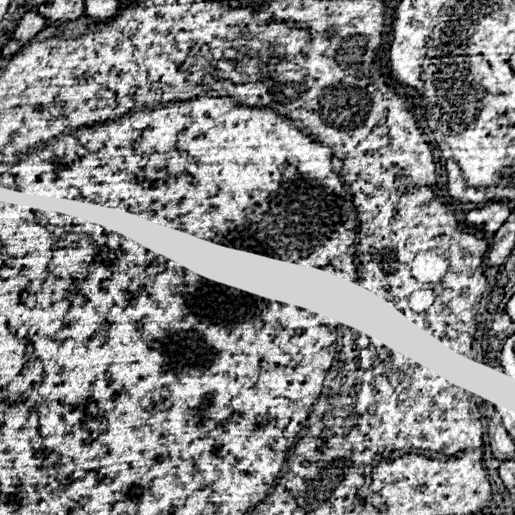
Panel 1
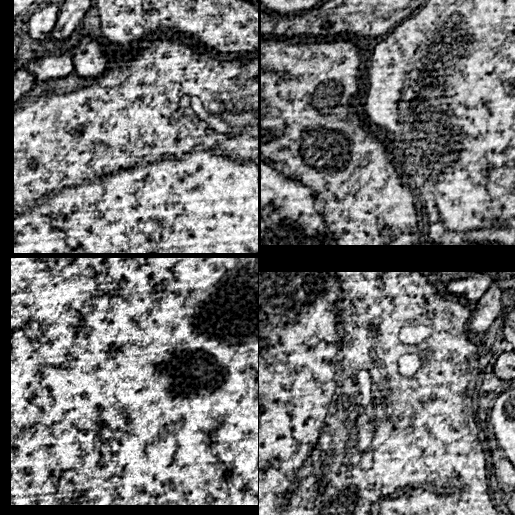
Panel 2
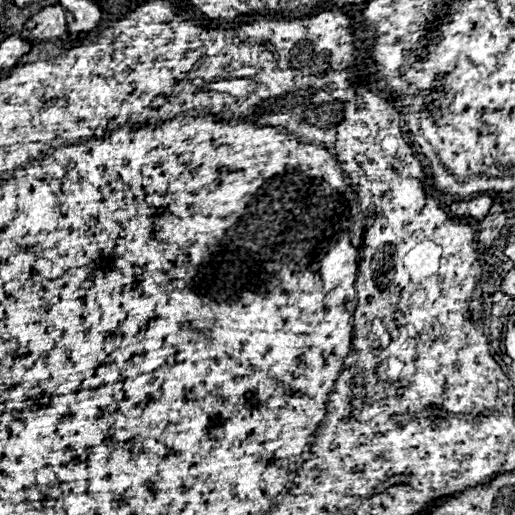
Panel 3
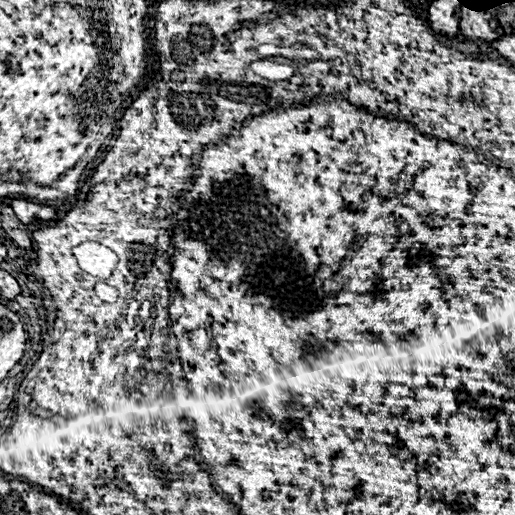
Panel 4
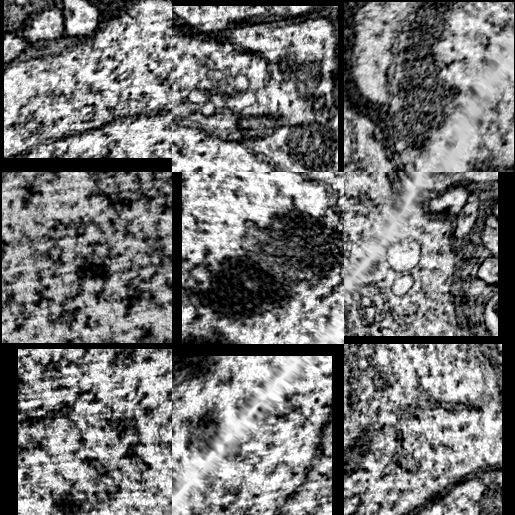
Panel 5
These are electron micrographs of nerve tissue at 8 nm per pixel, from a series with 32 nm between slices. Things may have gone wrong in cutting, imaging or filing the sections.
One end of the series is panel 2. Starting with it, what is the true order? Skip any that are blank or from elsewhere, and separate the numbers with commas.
2, 1, 5, 4, 3

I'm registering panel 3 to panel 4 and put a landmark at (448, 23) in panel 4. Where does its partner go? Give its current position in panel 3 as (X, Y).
(78, 29)

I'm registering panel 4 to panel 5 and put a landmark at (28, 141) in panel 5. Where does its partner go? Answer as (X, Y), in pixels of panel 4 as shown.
(487, 150)

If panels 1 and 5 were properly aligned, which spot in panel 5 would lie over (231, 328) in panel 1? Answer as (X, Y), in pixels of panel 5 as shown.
(255, 321)

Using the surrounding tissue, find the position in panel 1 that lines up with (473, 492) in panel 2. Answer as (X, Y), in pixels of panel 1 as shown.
(468, 460)

